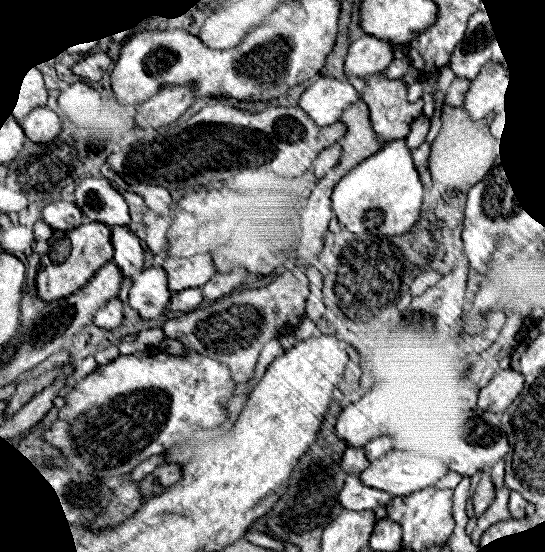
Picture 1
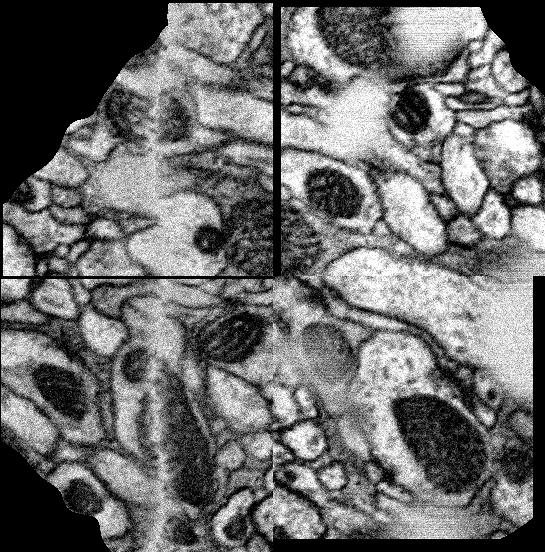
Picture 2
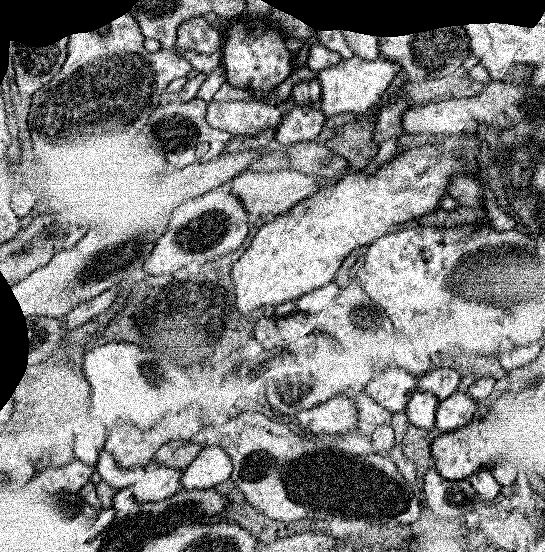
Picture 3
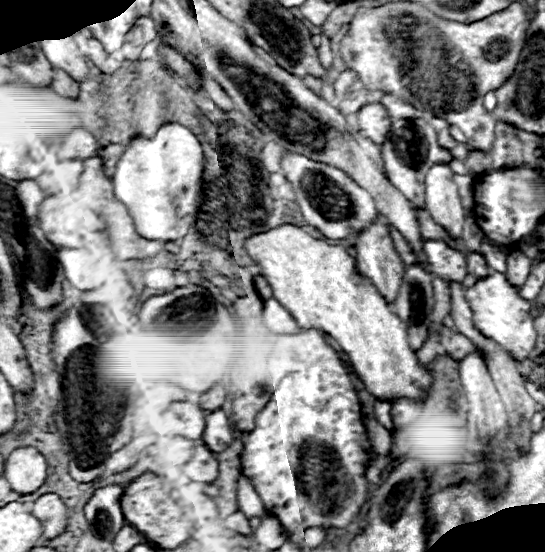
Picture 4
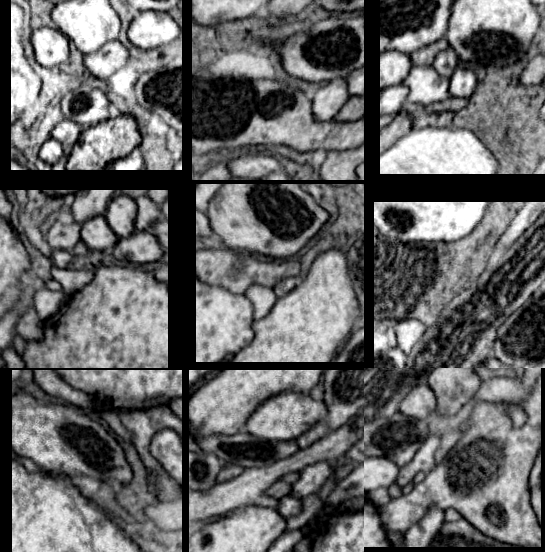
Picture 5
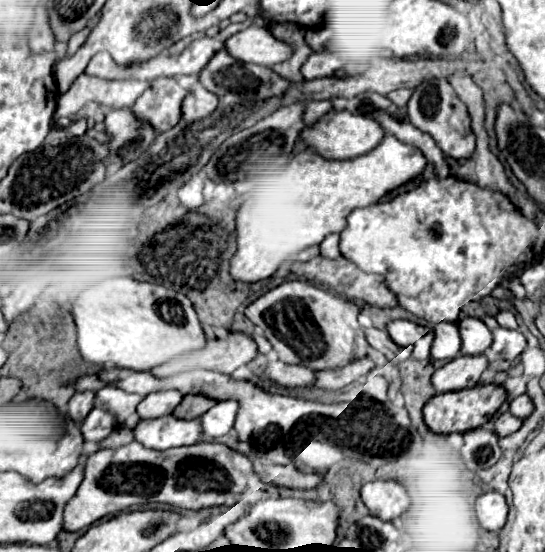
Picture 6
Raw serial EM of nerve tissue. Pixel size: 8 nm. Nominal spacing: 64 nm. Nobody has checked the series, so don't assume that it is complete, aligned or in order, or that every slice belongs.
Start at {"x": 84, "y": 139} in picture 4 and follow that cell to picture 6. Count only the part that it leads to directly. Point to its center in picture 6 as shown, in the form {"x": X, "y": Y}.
{"x": 82, "y": 403}

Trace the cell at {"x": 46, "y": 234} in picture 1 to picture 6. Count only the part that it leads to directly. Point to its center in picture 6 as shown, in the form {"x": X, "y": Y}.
{"x": 521, "y": 408}

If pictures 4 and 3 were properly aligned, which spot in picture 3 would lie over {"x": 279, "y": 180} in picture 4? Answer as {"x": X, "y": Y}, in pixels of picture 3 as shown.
{"x": 183, "y": 269}

